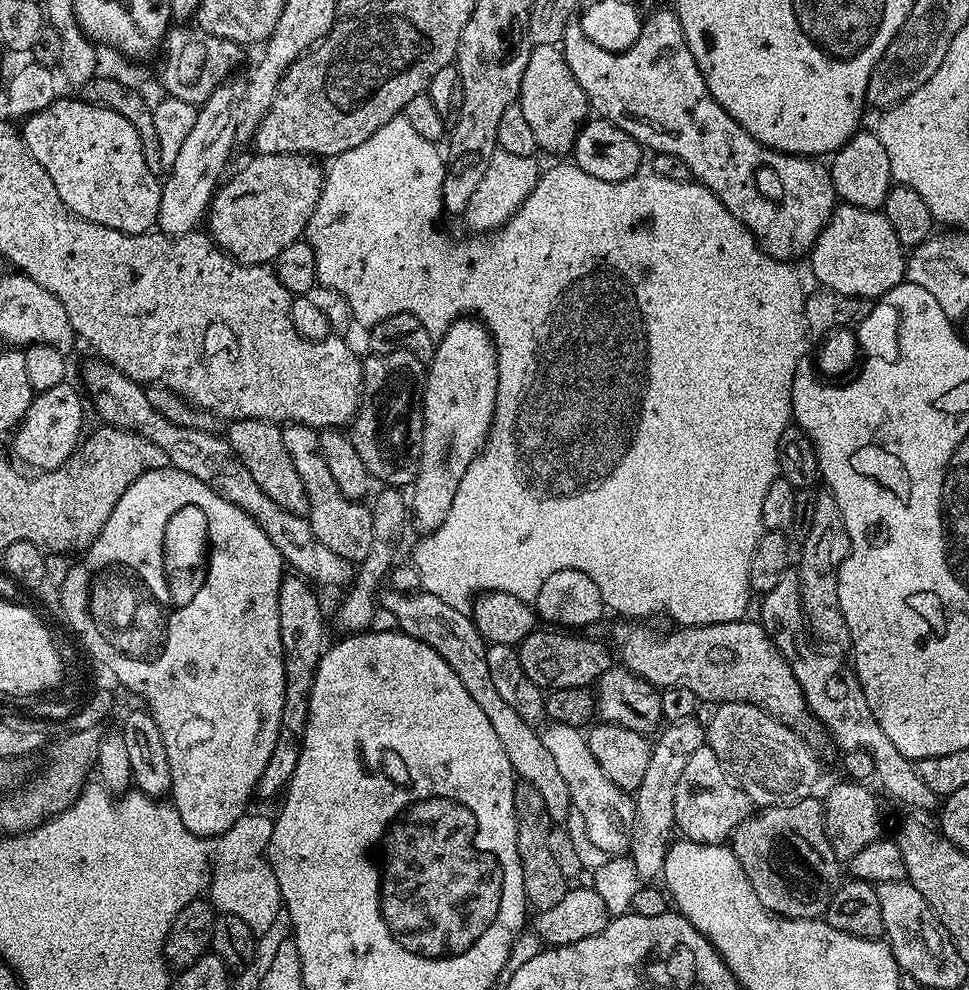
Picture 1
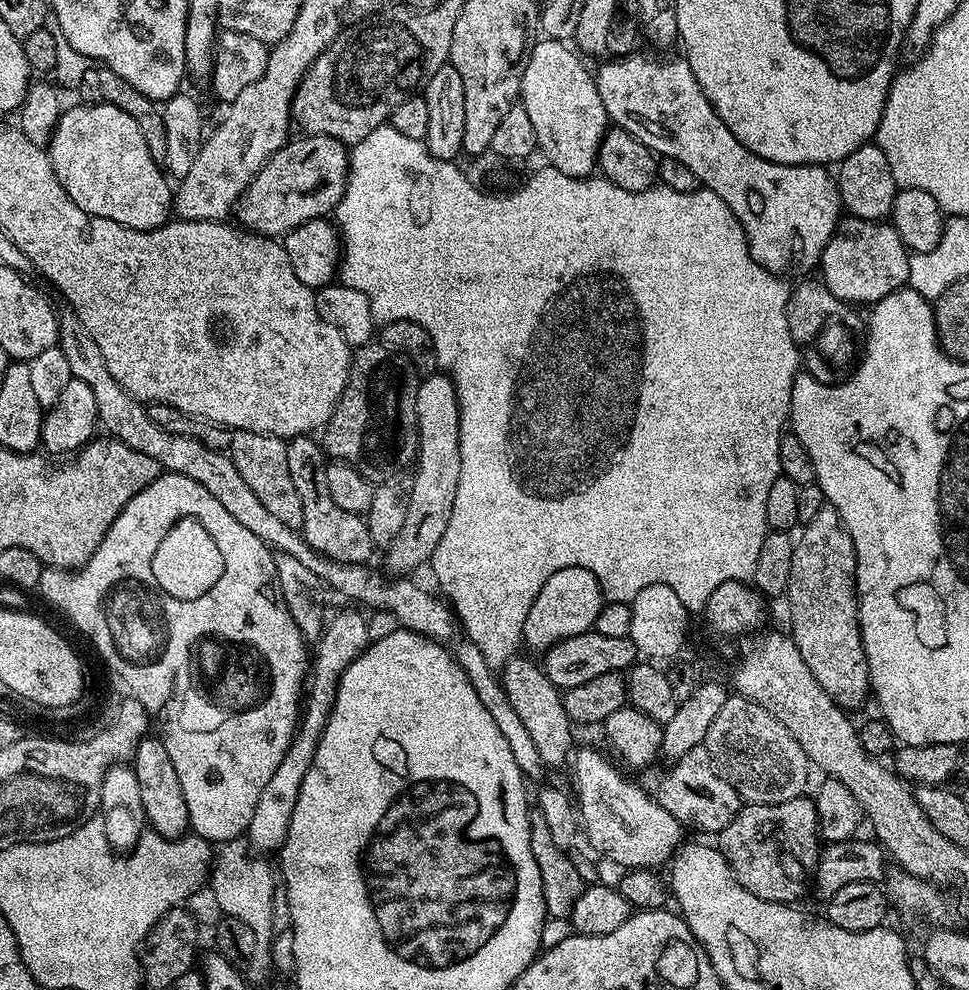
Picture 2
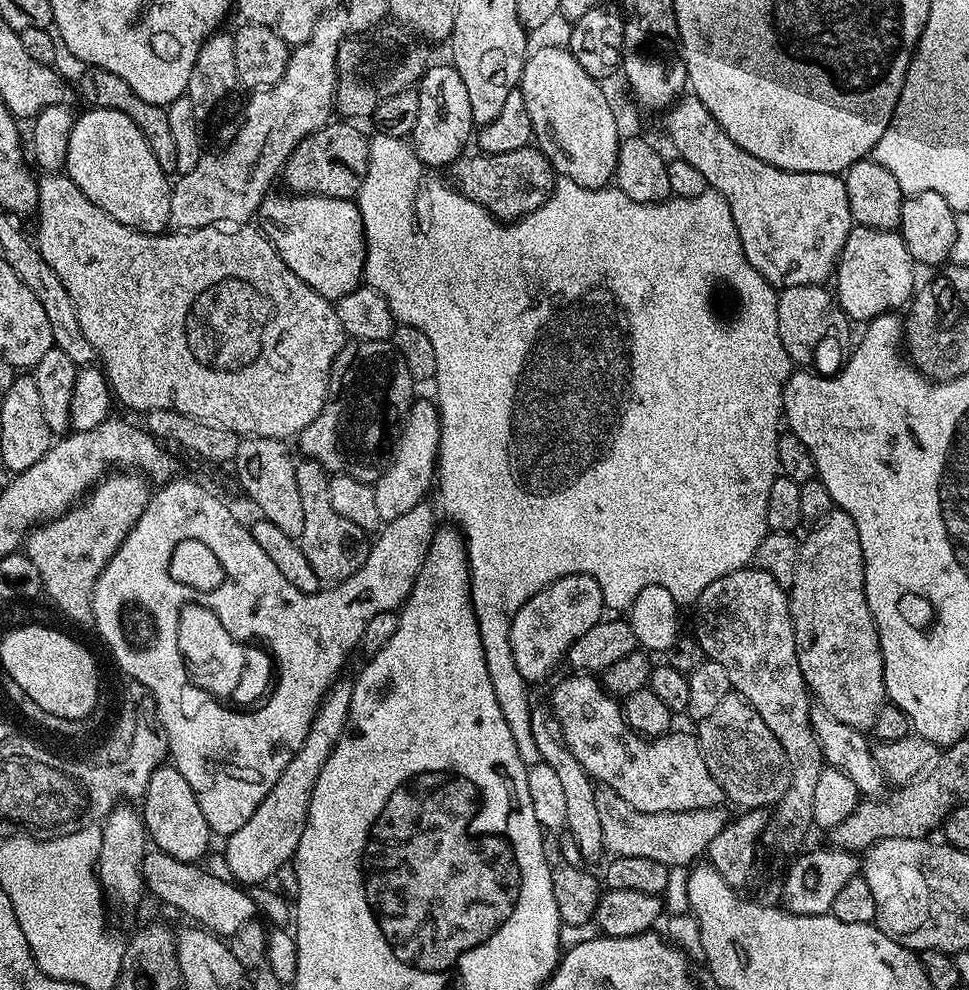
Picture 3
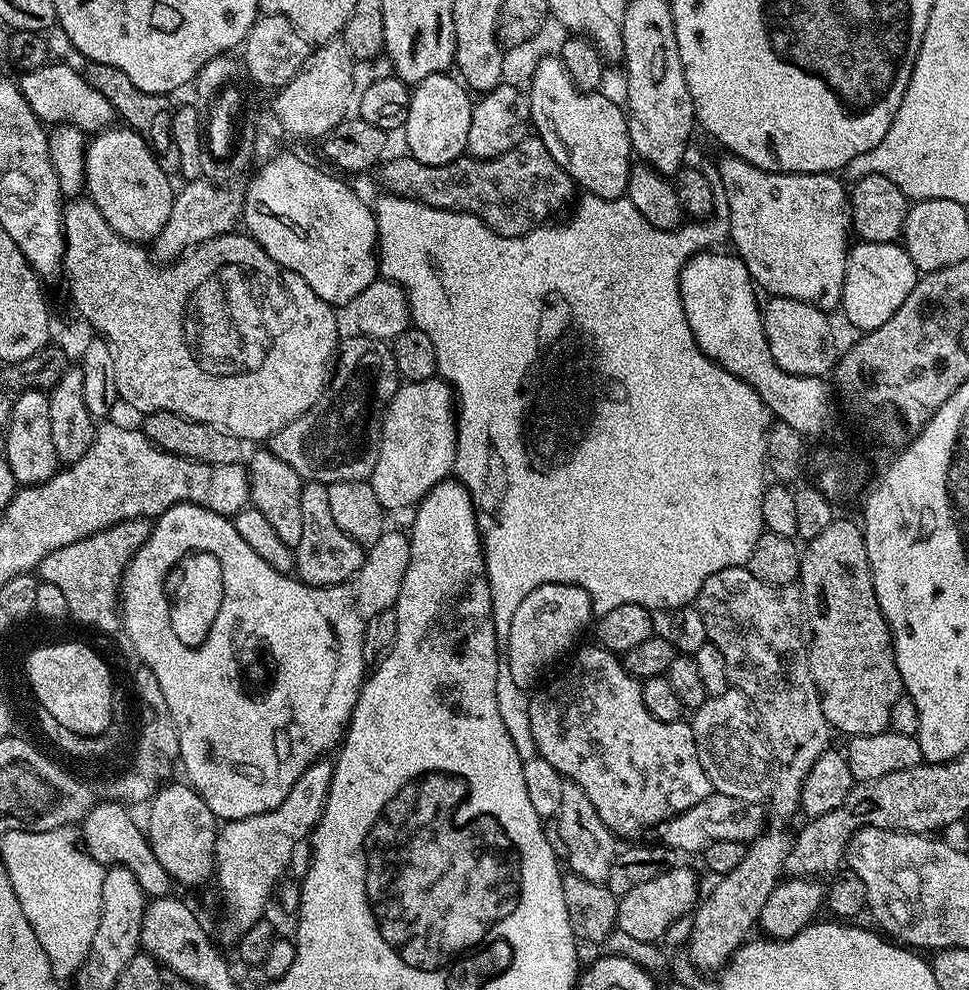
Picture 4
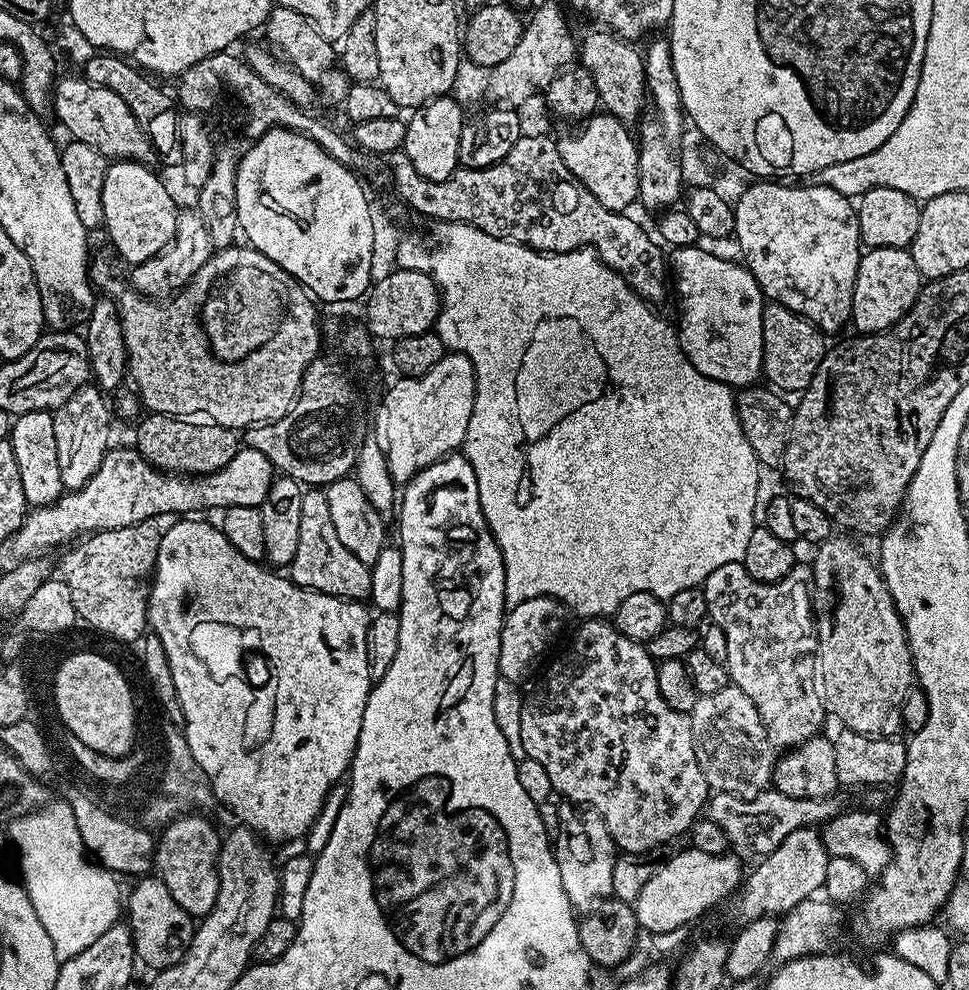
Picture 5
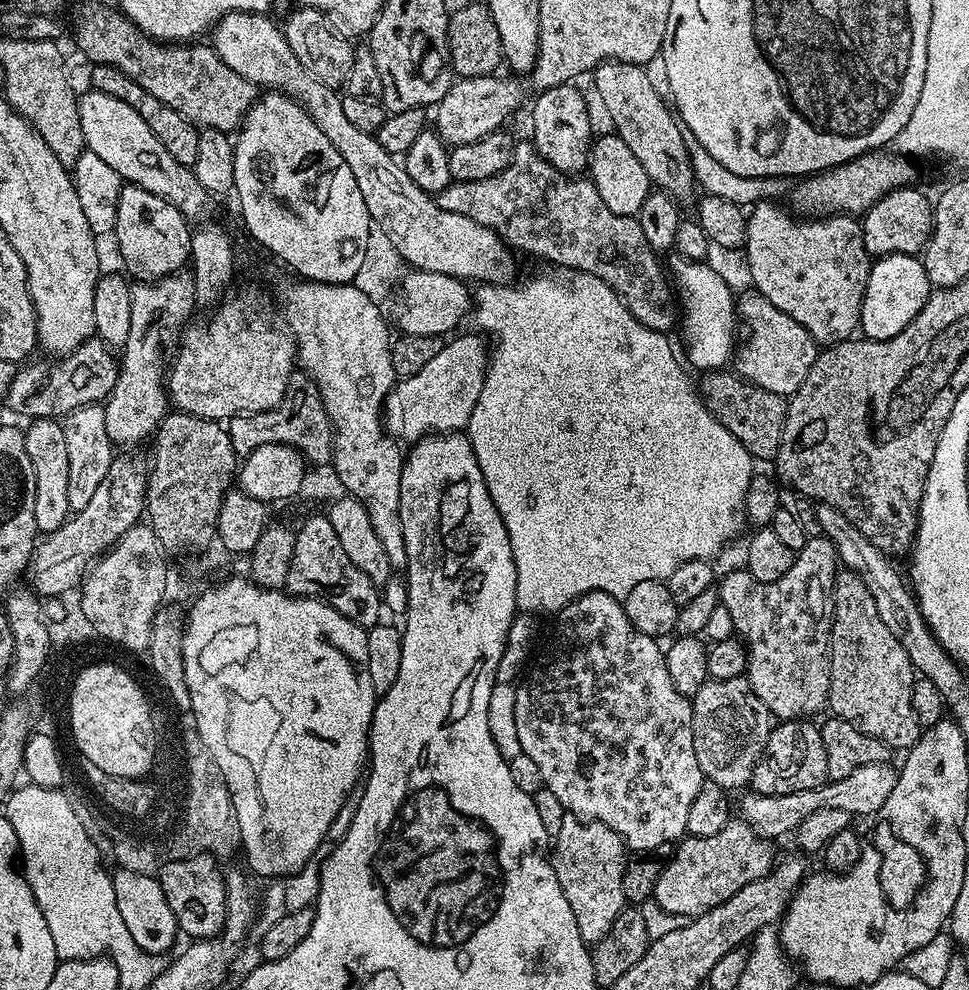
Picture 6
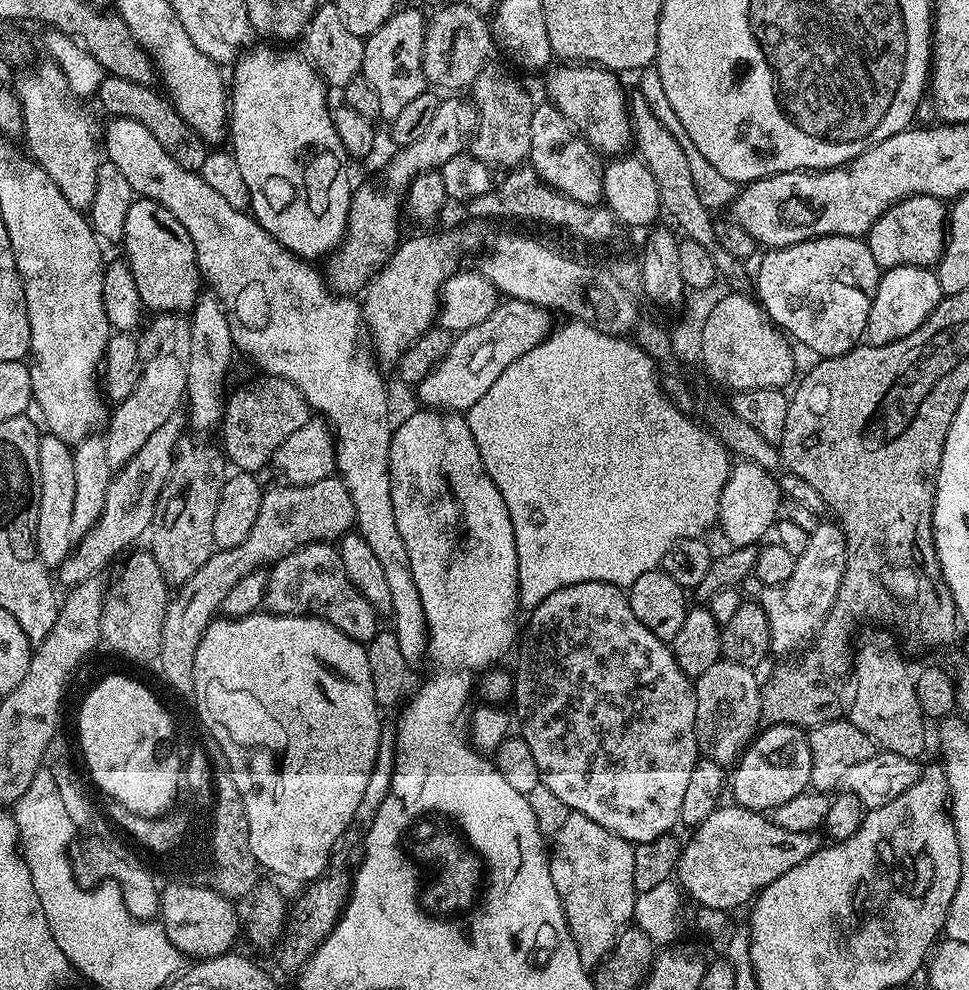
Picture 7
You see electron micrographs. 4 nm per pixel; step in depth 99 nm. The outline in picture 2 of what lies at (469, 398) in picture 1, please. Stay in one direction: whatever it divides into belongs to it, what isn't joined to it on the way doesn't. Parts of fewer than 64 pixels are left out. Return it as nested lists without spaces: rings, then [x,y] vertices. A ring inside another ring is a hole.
[[[428,374],[423,377],[418,386],[418,394],[416,395],[416,407],[414,409],[416,413],[416,434],[418,437],[418,447],[416,450],[416,459],[414,461],[414,467],[416,467],[416,473],[412,476],[412,489],[407,489],[406,495],[408,497],[408,505],[406,506],[406,522],[402,522],[402,530],[398,530],[394,541],[394,549],[396,548],[396,568],[397,573],[408,574],[411,568],[416,568],[419,564],[427,565],[432,559],[434,550],[438,546],[438,542],[442,542],[442,534],[446,534],[446,526],[450,522],[450,510],[454,510],[454,494],[458,490],[458,470],[460,469],[460,407],[458,406],[458,398],[456,397],[456,391],[452,385],[451,380],[443,374]]]

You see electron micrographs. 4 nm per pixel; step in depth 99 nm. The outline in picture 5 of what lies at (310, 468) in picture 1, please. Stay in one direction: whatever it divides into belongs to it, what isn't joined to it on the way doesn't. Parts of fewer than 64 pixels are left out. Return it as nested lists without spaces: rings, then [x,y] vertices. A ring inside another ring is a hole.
[[[312,486],[302,498],[301,532],[298,533],[298,551],[290,566],[290,579],[298,586],[312,592],[321,592],[337,596],[343,600],[357,602],[367,601],[367,596],[374,592],[372,586],[372,569],[369,565],[358,562],[334,531],[334,521],[330,519],[330,502],[327,491]]]

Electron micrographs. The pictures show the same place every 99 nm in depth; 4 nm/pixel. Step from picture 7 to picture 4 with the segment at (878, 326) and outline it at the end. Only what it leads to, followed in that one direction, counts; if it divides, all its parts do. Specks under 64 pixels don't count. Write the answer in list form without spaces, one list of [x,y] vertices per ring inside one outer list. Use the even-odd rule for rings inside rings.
[[[853,243],[848,250],[848,265],[839,311],[844,311],[845,318],[854,327],[860,328],[861,333],[873,332],[878,326],[894,318],[894,310],[898,310],[898,306],[902,306],[906,298],[910,298],[910,290],[914,290],[917,279],[914,262],[910,262],[910,254],[899,243]]]

